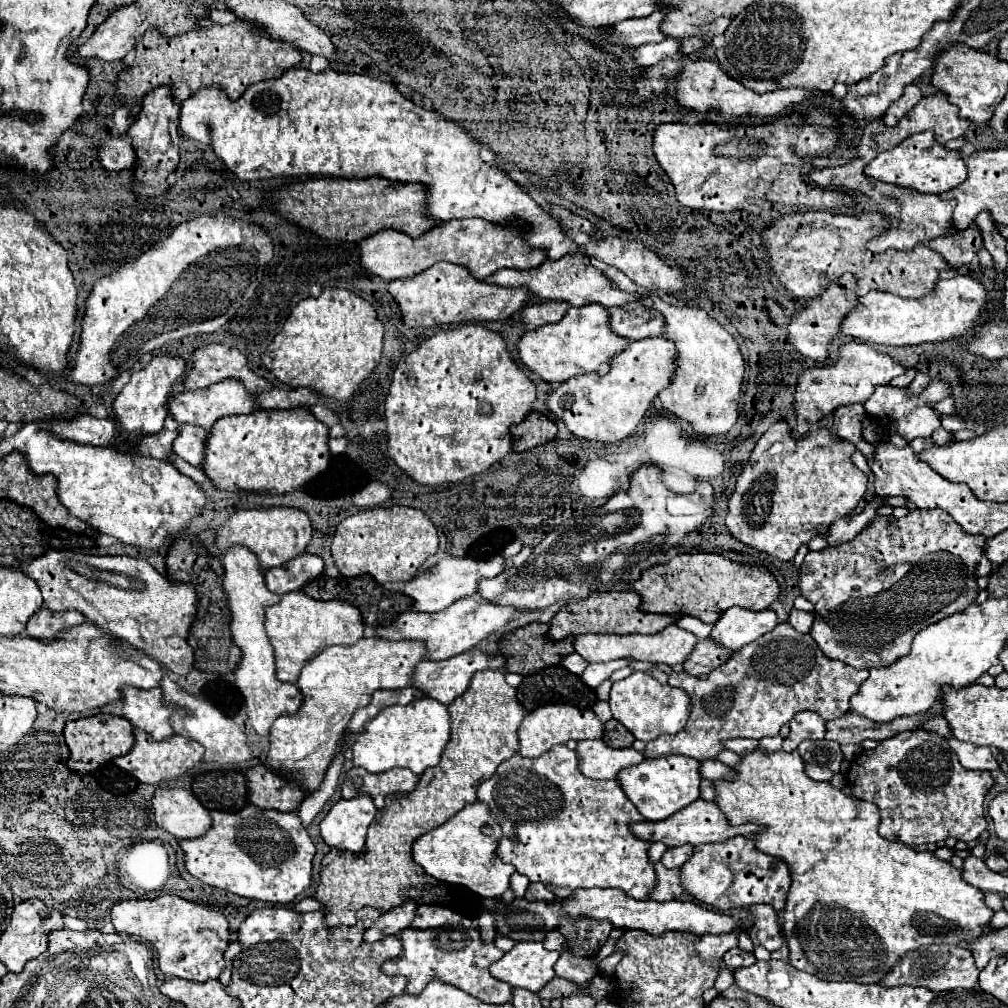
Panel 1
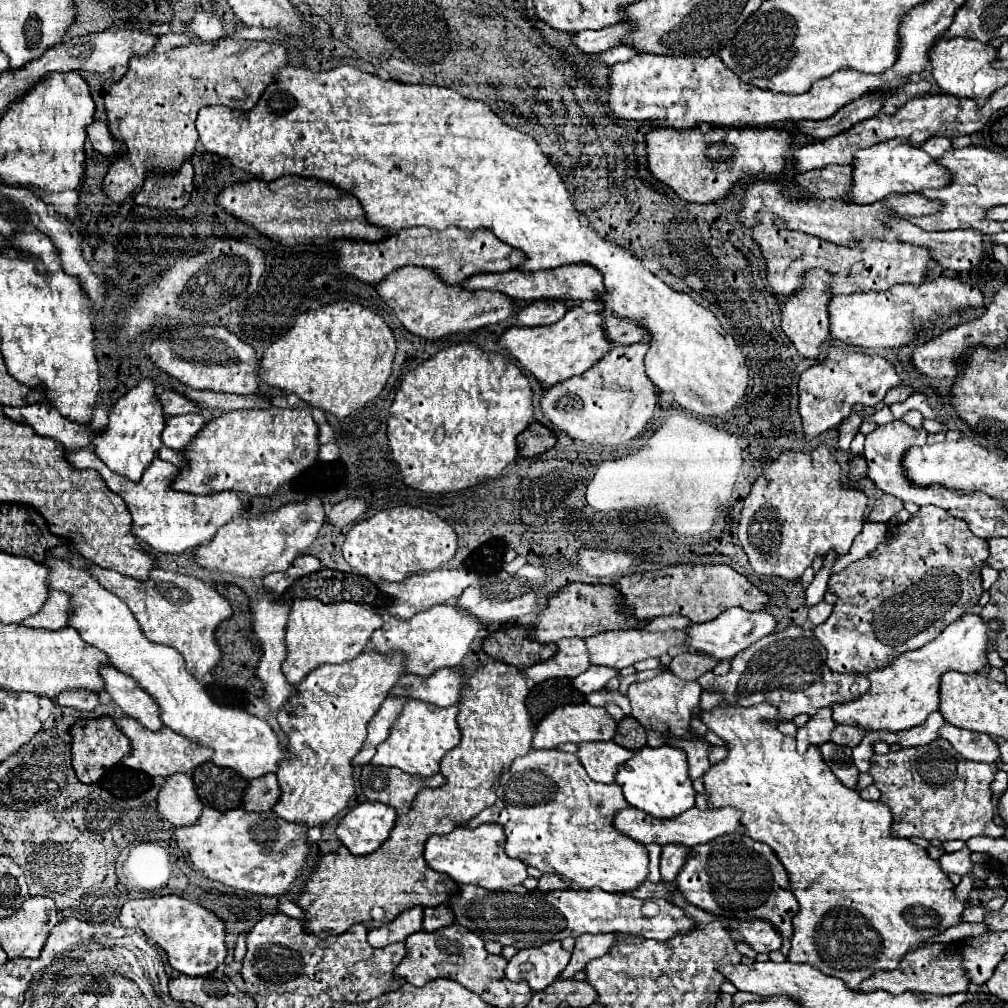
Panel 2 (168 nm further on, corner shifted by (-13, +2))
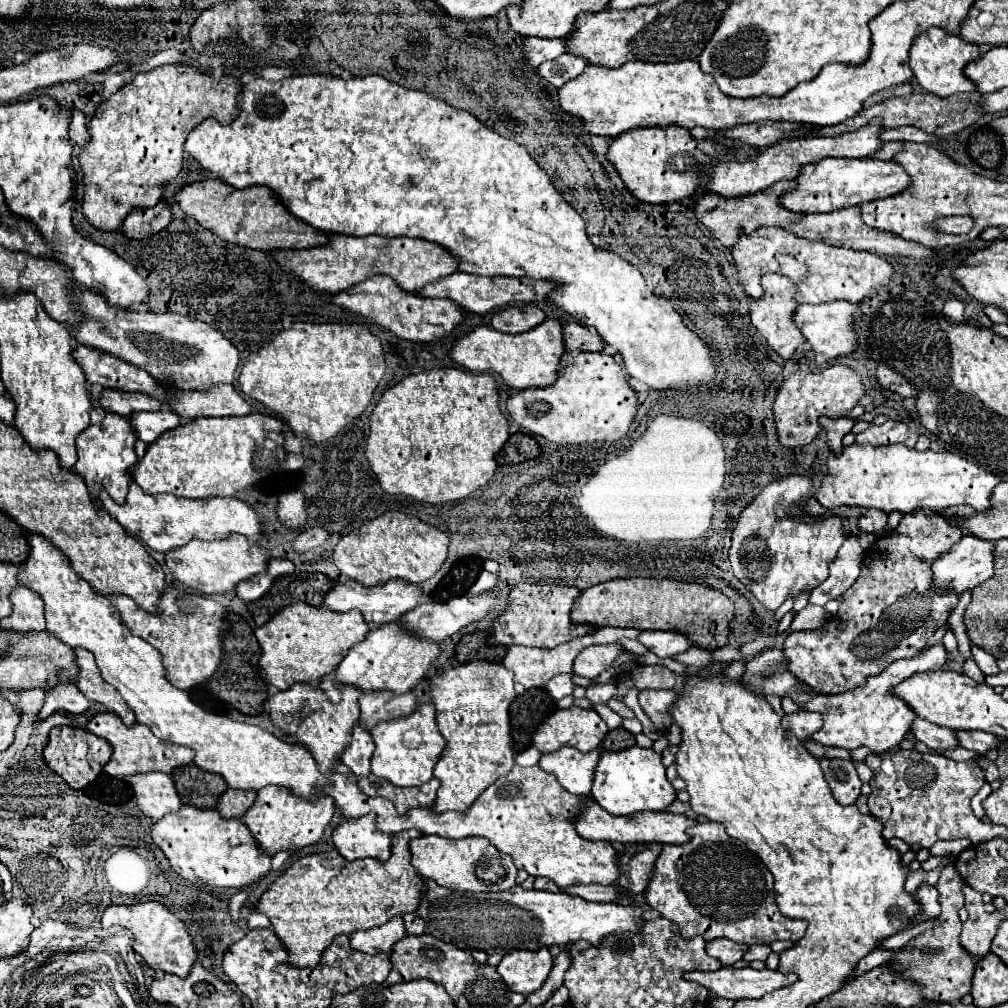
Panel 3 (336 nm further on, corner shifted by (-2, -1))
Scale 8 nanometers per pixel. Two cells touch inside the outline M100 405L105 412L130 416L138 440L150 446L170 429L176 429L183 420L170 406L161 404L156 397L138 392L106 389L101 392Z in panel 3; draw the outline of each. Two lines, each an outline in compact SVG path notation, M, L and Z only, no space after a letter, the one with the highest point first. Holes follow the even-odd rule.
M106 388L101 392L100 405L105 412L118 413L123 417L128 417L131 413L138 411L158 411L163 406L156 397L151 397L151 395Z
M166 405L158 411L138 411L130 415L132 428L135 429L138 440L144 441L148 446L163 436L163 433L179 427L183 420Z

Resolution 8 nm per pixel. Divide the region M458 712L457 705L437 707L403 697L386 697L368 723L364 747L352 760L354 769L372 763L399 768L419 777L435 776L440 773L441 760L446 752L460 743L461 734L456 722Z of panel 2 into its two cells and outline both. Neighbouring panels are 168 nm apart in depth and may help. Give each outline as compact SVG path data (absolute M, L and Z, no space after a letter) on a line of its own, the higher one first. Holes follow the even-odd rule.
M388 696L386 700L382 702L380 709L374 714L374 717L370 719L370 723L368 723L364 747L362 747L362 750L360 750L352 760L354 769L371 763L373 756L376 755L377 746L379 746L381 742L385 742L386 738L388 738L397 714L401 712L404 704L405 700L403 697Z
M405 700L401 712L390 729L385 742L377 746L371 763L382 767L399 768L406 774L419 777L432 777L440 773L441 760L446 752L460 743L461 734L456 717L458 706L437 707L427 702Z

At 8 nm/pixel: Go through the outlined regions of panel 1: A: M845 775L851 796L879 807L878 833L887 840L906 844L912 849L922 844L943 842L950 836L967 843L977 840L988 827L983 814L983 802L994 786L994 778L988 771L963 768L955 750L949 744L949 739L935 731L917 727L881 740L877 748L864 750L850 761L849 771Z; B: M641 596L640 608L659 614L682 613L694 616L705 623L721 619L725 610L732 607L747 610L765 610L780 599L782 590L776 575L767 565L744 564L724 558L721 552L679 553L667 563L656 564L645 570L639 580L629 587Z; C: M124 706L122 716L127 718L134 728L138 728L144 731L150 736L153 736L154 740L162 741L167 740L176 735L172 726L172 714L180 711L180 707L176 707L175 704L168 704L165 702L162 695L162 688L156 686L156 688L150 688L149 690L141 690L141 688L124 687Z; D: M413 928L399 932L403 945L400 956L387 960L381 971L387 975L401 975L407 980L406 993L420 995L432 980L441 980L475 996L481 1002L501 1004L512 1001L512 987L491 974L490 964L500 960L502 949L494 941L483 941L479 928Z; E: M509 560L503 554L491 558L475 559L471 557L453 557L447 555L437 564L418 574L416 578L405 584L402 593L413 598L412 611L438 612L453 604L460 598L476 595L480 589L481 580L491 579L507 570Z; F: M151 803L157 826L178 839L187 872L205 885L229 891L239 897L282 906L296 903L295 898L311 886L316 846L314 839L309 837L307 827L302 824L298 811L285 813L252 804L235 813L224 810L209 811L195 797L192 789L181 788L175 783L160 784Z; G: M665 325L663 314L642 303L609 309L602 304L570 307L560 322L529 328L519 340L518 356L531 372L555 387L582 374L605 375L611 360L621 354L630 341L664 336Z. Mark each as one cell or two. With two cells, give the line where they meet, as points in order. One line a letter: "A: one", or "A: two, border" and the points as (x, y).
A: one
B: one
C: one
D: one
E: one
F: two, border (210, 811), (212, 825), (208, 830), (202, 835), (183, 839), (179, 842)
G: two, border (608, 309), (610, 327), (619, 335), (623, 335), (630, 340)

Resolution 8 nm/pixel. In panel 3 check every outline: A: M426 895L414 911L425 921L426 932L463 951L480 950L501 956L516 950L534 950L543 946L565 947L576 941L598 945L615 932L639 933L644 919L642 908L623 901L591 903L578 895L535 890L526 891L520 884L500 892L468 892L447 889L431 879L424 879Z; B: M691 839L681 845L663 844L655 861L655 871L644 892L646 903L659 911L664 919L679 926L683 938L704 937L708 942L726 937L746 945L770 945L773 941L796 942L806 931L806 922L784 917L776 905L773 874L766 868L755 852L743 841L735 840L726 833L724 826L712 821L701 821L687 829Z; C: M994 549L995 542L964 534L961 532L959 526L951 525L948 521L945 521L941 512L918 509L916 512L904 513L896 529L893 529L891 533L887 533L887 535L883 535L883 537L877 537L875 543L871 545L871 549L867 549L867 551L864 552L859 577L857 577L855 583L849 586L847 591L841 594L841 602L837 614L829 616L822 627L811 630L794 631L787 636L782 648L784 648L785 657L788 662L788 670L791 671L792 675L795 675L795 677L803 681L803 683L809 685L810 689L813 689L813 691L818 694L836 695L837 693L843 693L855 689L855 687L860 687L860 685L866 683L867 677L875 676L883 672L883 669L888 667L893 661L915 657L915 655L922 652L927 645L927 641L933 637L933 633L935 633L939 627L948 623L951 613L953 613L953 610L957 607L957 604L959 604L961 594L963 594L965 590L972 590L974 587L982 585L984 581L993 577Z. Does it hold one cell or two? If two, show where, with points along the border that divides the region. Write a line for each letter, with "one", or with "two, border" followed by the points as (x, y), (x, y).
A: one
B: one
C: two, border (963, 533), (955, 544), (930, 565), (931, 585), (940, 591), (953, 589), (960, 595)

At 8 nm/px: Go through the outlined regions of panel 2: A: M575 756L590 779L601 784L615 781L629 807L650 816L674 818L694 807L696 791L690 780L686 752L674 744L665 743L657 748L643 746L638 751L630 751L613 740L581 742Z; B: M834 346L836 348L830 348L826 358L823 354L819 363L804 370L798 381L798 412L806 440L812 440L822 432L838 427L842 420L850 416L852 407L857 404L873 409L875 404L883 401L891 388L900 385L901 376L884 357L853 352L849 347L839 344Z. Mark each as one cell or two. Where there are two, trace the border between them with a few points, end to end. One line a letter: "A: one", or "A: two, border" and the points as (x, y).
A: two, border (634, 751), (617, 768), (614, 775), (615, 780)
B: one

